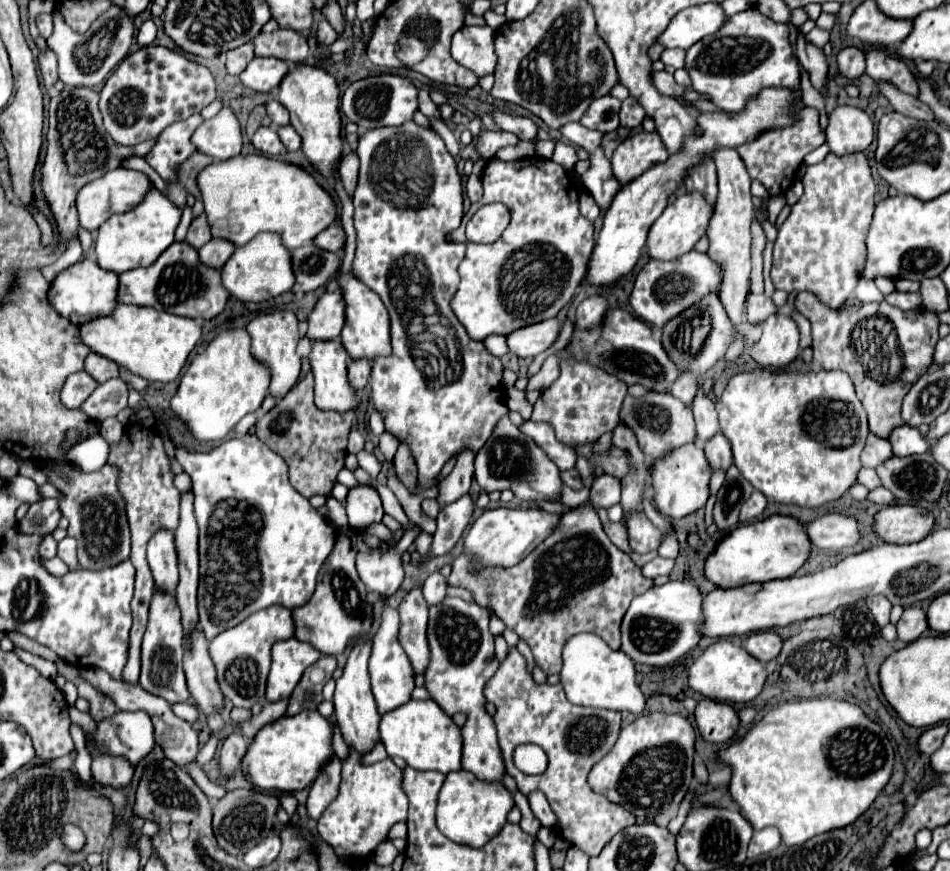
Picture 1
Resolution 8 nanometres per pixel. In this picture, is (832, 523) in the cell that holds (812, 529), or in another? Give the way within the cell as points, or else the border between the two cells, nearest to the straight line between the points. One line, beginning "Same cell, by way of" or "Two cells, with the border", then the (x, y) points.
Same cell, by way of (822, 527)

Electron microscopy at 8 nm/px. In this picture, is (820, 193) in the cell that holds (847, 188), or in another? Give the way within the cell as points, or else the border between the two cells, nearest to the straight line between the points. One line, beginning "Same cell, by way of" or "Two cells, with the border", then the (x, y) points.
Same cell, by way of (830, 194)

